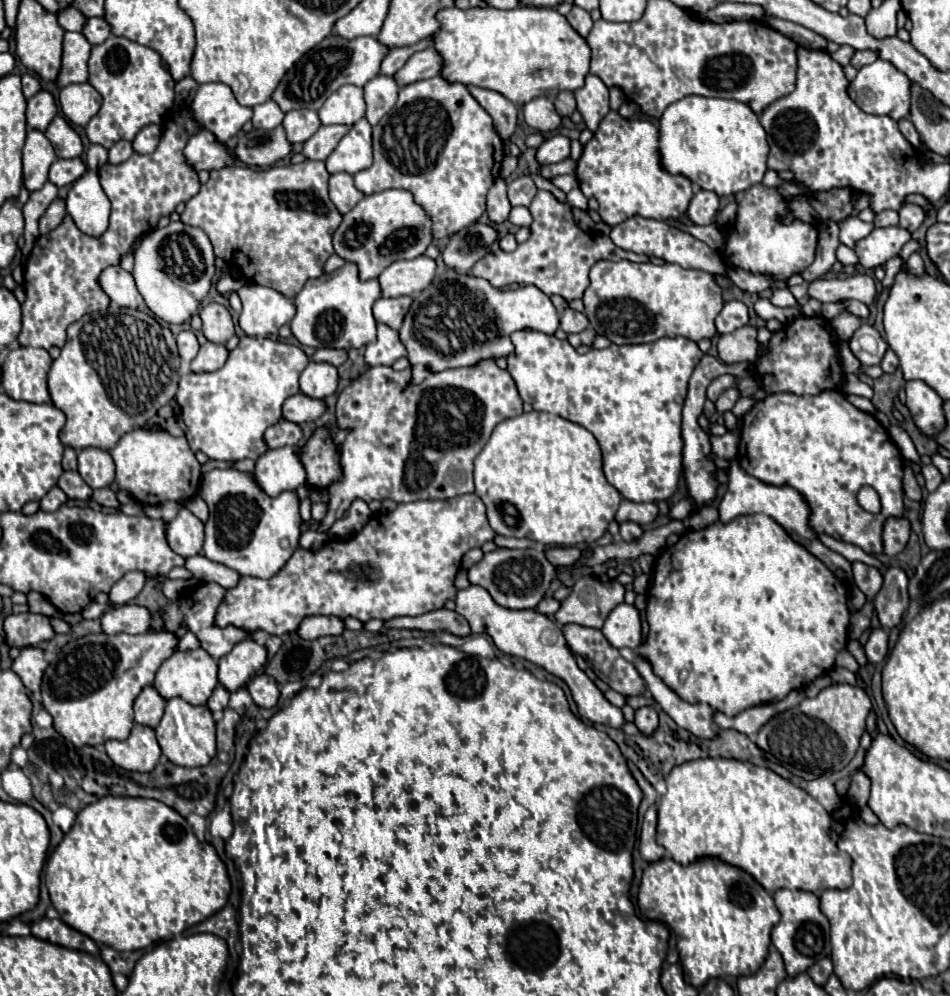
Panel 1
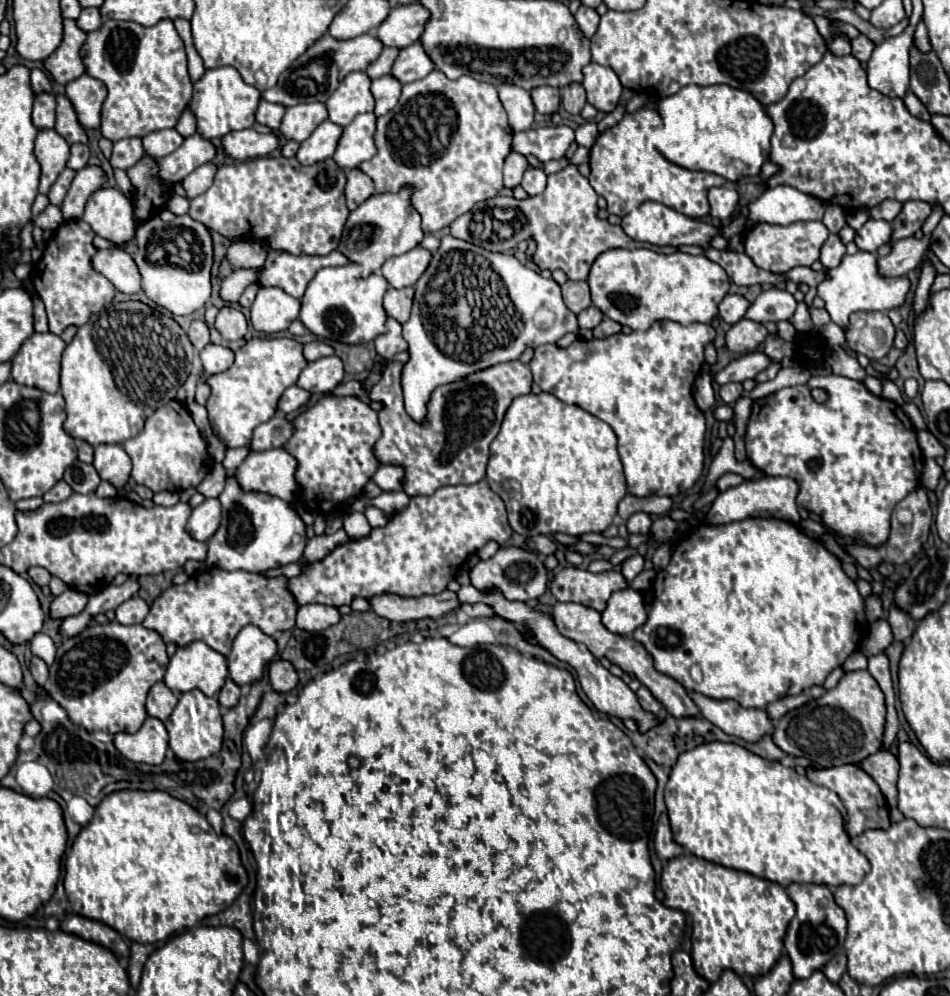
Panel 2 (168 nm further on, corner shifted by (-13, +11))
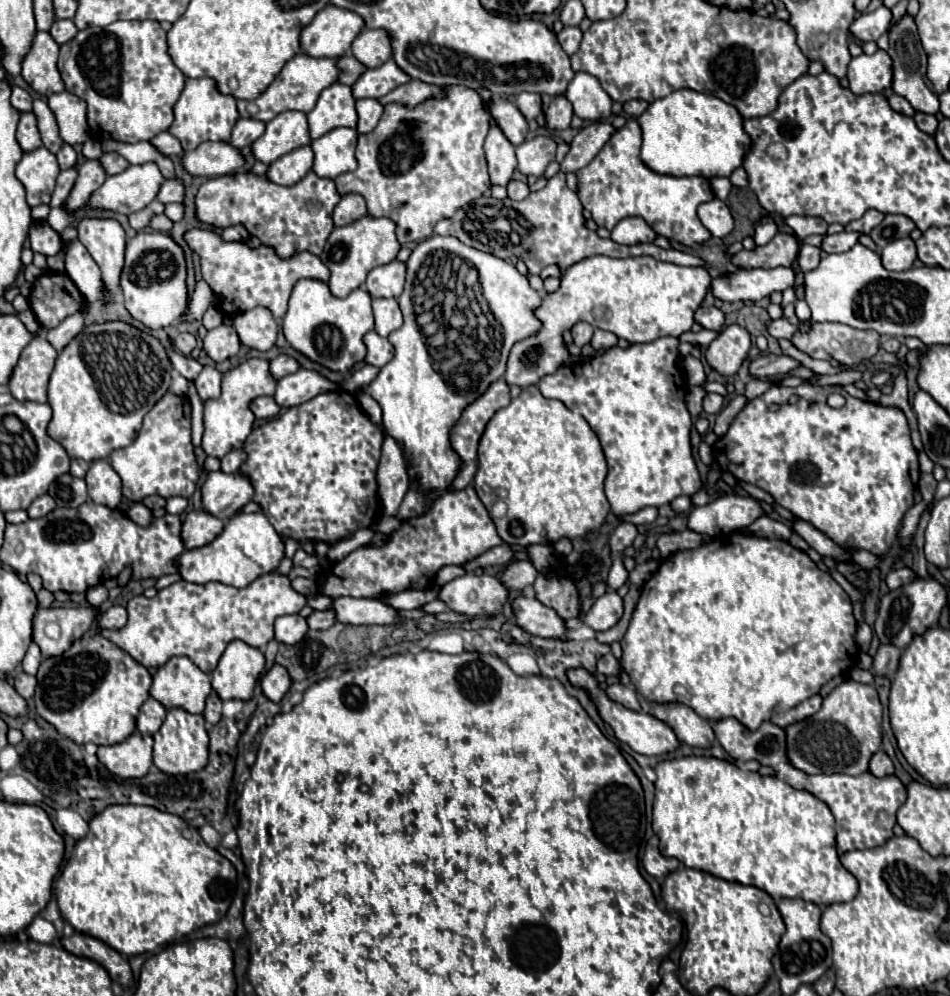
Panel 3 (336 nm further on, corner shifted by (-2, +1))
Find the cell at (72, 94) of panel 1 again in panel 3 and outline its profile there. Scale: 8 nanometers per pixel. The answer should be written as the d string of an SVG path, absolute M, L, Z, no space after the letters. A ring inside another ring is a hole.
M68 91L54 93L48 97L48 107L52 109L58 131L64 143L80 145L88 139L88 123L86 123L86 103Z

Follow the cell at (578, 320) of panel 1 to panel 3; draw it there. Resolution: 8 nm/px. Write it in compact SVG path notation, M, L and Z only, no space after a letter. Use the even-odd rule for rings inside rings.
M576 323L576 325L572 327L572 337L574 337L574 343L576 343L578 347L588 345L590 339L592 339L592 333L594 333L594 327L588 325L588 323Z

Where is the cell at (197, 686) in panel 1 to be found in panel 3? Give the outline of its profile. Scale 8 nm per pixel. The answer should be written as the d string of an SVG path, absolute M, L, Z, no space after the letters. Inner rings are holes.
M172 657L162 665L150 687L150 695L166 709L180 707L188 713L202 713L210 691L210 675L200 671L186 657Z

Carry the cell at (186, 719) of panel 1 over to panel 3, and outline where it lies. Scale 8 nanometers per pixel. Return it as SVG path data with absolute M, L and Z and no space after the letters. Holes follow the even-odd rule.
M170 709L162 727L154 735L154 765L166 775L184 775L184 773L194 773L204 769L206 763L208 763L208 733L204 729L202 715L192 715L184 709Z

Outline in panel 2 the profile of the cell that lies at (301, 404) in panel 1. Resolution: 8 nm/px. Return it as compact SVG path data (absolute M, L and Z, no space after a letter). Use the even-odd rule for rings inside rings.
M293 385L289 389L285 389L285 393L281 395L281 401L279 401L279 411L283 413L293 413L293 411L299 411L303 405L307 405L311 393Z

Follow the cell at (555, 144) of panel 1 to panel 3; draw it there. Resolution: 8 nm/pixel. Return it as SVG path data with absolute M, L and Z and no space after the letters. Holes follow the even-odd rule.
M534 137L526 139L516 147L518 157L518 171L522 175L536 175L540 177L550 161L554 161L556 143L550 137Z

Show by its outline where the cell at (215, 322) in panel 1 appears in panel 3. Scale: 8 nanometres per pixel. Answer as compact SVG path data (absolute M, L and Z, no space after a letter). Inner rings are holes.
M220 325L208 331L208 335L204 337L204 351L216 363L234 357L238 349L240 349L240 341L232 325Z

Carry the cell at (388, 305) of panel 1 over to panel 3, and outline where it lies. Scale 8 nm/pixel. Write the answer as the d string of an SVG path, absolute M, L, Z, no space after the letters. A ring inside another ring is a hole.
M372 299L374 319L376 319L376 333L388 337L390 331L402 325L402 313L396 299Z

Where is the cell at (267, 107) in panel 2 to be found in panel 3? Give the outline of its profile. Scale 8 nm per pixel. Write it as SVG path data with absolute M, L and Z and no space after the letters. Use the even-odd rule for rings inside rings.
M238 119L230 137L230 145L236 149L252 145L264 131L264 123L256 119Z

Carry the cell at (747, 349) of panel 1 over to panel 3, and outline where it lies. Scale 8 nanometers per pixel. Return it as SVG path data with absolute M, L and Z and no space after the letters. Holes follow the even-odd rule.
M726 325L706 349L708 365L720 375L734 375L750 351L750 333L740 325Z

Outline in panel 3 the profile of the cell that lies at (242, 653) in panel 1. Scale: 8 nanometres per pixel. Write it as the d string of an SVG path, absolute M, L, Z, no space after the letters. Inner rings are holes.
M230 641L218 667L212 671L212 689L222 701L252 697L254 685L264 671L264 655L260 649L250 647L242 641Z

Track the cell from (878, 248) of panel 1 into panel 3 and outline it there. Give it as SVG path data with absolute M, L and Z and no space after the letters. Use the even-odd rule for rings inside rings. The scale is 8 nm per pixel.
M846 231L836 235L824 235L820 249L826 253L844 253L858 243L858 237L860 233L846 233Z

